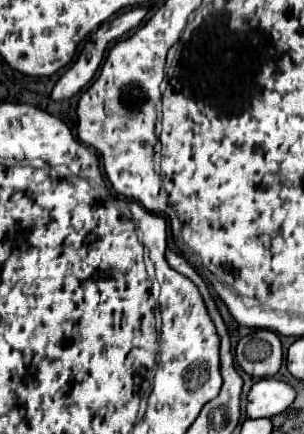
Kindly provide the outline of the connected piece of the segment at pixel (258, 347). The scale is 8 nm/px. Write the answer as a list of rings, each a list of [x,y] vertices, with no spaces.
[[[256,330],[240,338],[236,346],[240,368],[254,378],[276,376],[282,366],[282,342],[270,330]]]

